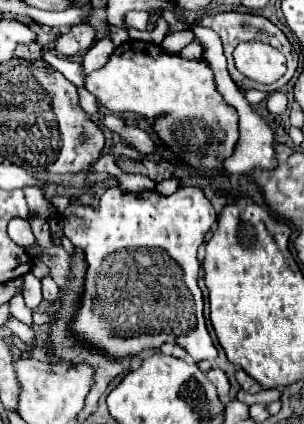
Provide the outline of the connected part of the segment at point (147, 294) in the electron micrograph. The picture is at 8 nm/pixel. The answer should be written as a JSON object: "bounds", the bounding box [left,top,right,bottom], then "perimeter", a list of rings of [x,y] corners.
{"bounds":[64,186,216,362],"perimeter":[[[110,186],[100,196],[96,208],[72,204],[64,212],[64,234],[76,248],[82,248],[88,268],[78,308],[66,326],[70,338],[82,348],[104,352],[112,360],[132,358],[148,348],[158,350],[164,342],[182,346],[196,362],[214,360],[216,348],[202,314],[202,290],[198,288],[200,262],[196,252],[216,220],[214,206],[204,192],[194,186],[180,186],[172,196],[158,192],[126,194],[120,186]]]}

